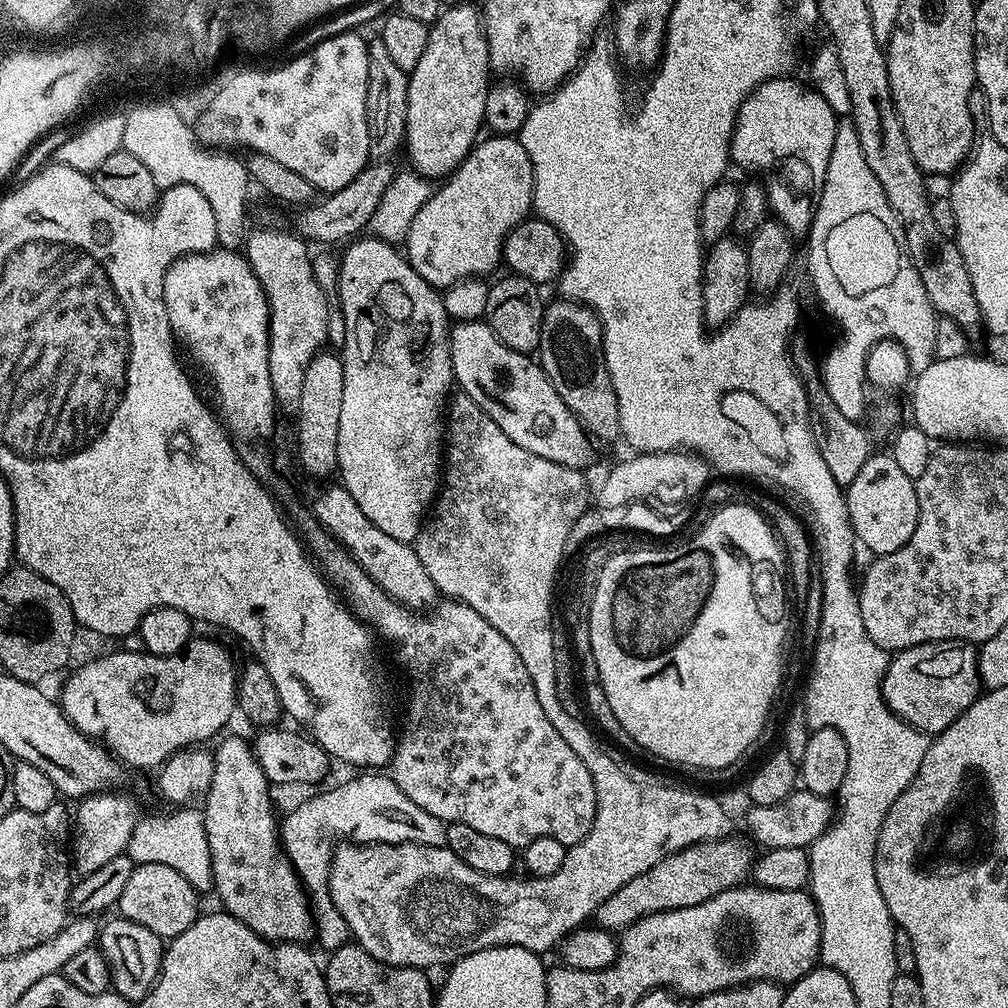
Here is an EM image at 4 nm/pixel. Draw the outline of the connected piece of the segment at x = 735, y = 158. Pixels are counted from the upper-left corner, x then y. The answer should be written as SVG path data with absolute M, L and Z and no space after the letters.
M792 78L762 82L740 103L736 125L732 128L730 160L733 165L741 164L764 175L762 183L771 215L793 237L800 238L814 222L816 204L820 201L830 154L834 150L838 117L815 88L788 79Z

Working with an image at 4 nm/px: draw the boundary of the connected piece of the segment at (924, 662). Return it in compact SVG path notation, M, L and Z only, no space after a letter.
M939 640L933 644L919 644L913 648L903 648L888 661L888 669L880 684L880 693L884 695L884 704L900 720L917 728L925 734L944 732L962 715L981 695L982 685L978 674L978 652L971 644L962 640Z

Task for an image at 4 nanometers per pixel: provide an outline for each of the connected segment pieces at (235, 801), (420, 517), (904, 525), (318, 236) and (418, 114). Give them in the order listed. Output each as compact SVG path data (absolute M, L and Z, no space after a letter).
M227 736L214 749L213 780L202 796L202 815L212 859L212 888L217 898L224 903L221 904L223 911L238 918L238 922L250 926L250 930L254 930L254 934L262 939L285 944L304 944L314 936L314 909L304 883L284 855L278 816L276 820L272 796L268 793L268 779L258 762L253 745L249 741L247 744L240 736Z
M368 234L363 238L353 239L343 249L343 251L345 250L344 256L339 257L340 274L334 288L336 292L340 291L338 316L345 320L346 326L345 342L342 347L346 383L342 394L342 415L338 422L338 462L336 466L338 477L340 476L339 483L350 494L350 498L354 498L354 502L358 502L362 514L366 514L366 518L370 518L370 522L374 522L374 526L378 526L378 530L390 534L390 538L398 538L398 542L403 544L412 544L426 523L426 517L433 507L442 483L442 445L446 440L446 409L450 404L448 391L454 388L454 377L450 321L444 309L443 295L424 281L422 274L418 274L418 270L414 270L414 266L408 261L407 255L401 249L399 252L398 249L400 248L395 243L388 243Z
M873 454L866 462L862 462L862 470L854 474L854 482L846 485L846 499L848 501L848 513L852 529L857 541L864 544L872 551L873 557L894 554L906 542L910 542L910 534L914 534L914 526L918 526L918 494L916 493L916 482L909 478L906 470L898 466L898 462L890 454Z
M372 162L368 167L363 168L358 174L358 178L350 181L342 190L331 193L324 201L313 203L305 207L304 212L296 220L295 231L303 236L305 241L318 246L332 246L328 244L340 244L351 241L359 237L368 227L374 210L378 208L382 196L386 193L386 188L390 186L394 177L394 169L388 162Z
M468 4L445 7L436 23L429 27L426 51L408 78L404 144L412 159L411 167L421 176L432 182L447 178L472 151L481 135L480 128L482 132L485 127L488 72L488 39L481 9Z

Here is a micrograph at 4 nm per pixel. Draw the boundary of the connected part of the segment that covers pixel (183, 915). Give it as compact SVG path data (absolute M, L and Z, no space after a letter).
M158 862L137 864L132 869L130 879L122 894L116 899L115 907L120 908L119 915L130 922L138 922L138 926L146 926L146 930L154 930L162 938L171 938L182 934L201 915L201 893L196 891L178 870L171 866L158 866Z

